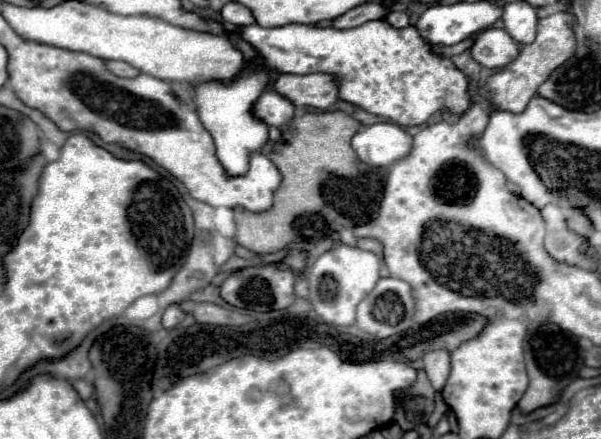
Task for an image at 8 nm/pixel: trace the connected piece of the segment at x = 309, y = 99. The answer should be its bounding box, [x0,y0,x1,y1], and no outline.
[274,73,338,109]

